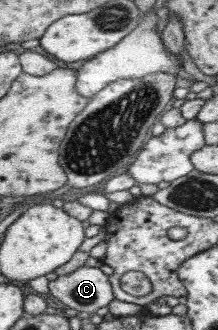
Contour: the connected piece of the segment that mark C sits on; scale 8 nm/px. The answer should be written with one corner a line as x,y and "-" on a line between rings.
86,266
48,281
48,291
52,298
77,313
94,314
98,308
106,307
114,297
106,274
99,268

